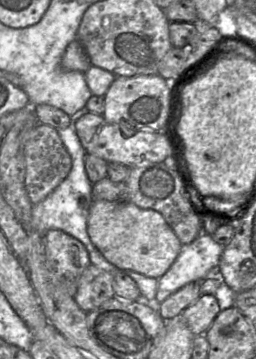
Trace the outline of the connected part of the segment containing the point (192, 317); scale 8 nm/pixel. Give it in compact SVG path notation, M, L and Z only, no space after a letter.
M201 295L182 312L182 316L190 331L198 336L206 333L220 311L214 295Z

